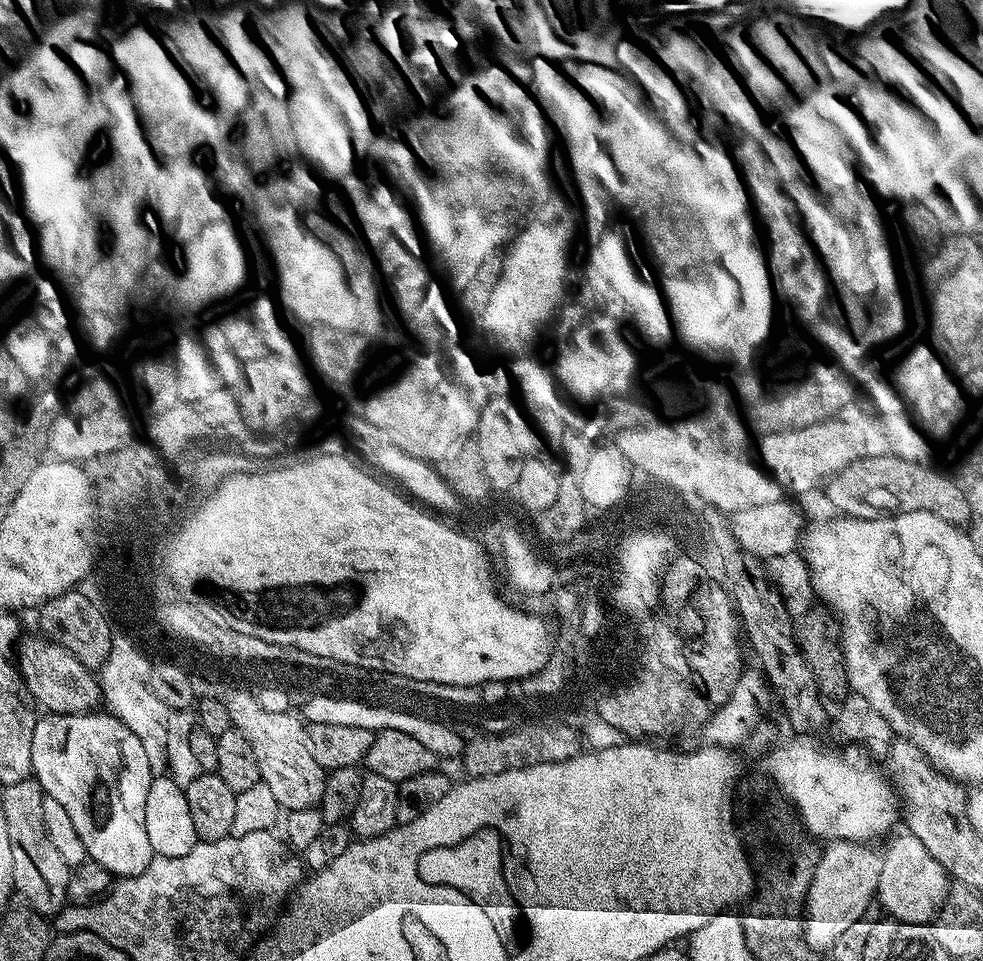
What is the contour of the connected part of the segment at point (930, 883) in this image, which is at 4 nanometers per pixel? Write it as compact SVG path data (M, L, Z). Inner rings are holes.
M907 830L897 831L888 842L888 849L883 849L882 852L884 857L882 874L876 887L881 909L901 924L929 923L939 912L940 905L948 895L950 887L948 873L932 857L930 850L926 850L926 846L922 846L922 842L918 842L918 838L914 838L914 834Z

